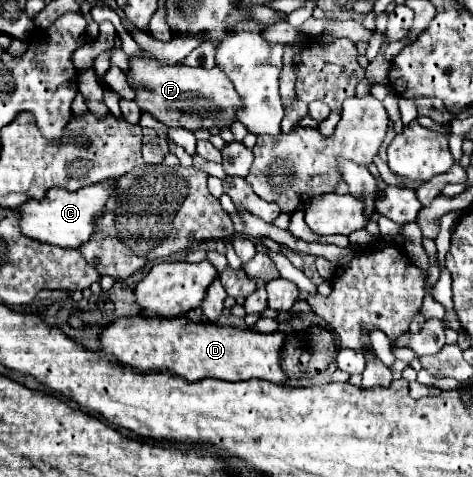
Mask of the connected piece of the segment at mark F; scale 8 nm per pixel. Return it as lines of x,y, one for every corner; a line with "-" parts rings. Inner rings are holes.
132,59
132,69
128,73
130,85
138,89
138,107
148,111
158,121
168,127
184,127
190,131
202,127
230,127
236,121
236,113
242,109
242,99
238,97
232,81
222,73
222,69
212,67
186,67
186,65
166,65
160,67
152,59
-
226,113
226,117
218,115

